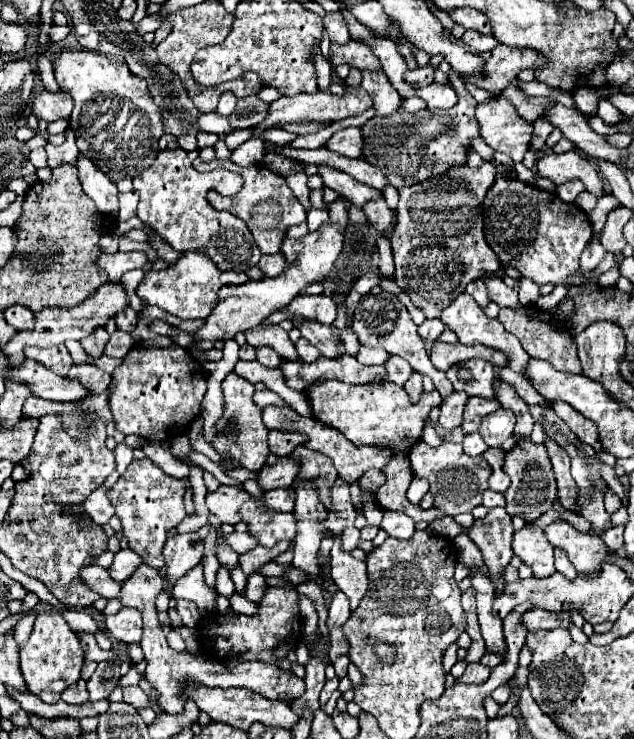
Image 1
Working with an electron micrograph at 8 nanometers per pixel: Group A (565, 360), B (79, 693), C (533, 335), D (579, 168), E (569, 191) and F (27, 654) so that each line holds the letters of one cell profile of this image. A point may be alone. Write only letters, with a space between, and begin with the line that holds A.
A C
B
D
E
F

